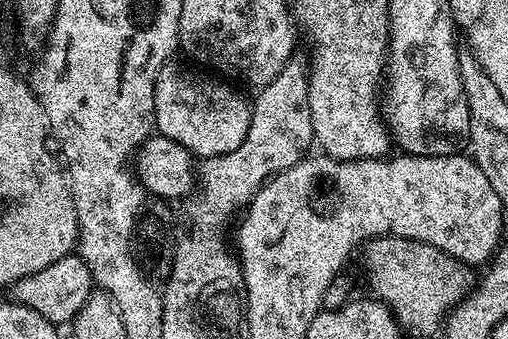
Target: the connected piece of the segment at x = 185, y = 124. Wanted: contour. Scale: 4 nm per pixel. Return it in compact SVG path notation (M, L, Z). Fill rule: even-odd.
M166 64L157 73L153 109L156 133L183 144L183 148L187 148L201 160L235 152L235 148L243 144L247 128L251 124L250 103L244 102L233 91L236 89L224 81L214 80L212 77L200 78L189 70L180 70L173 65Z

